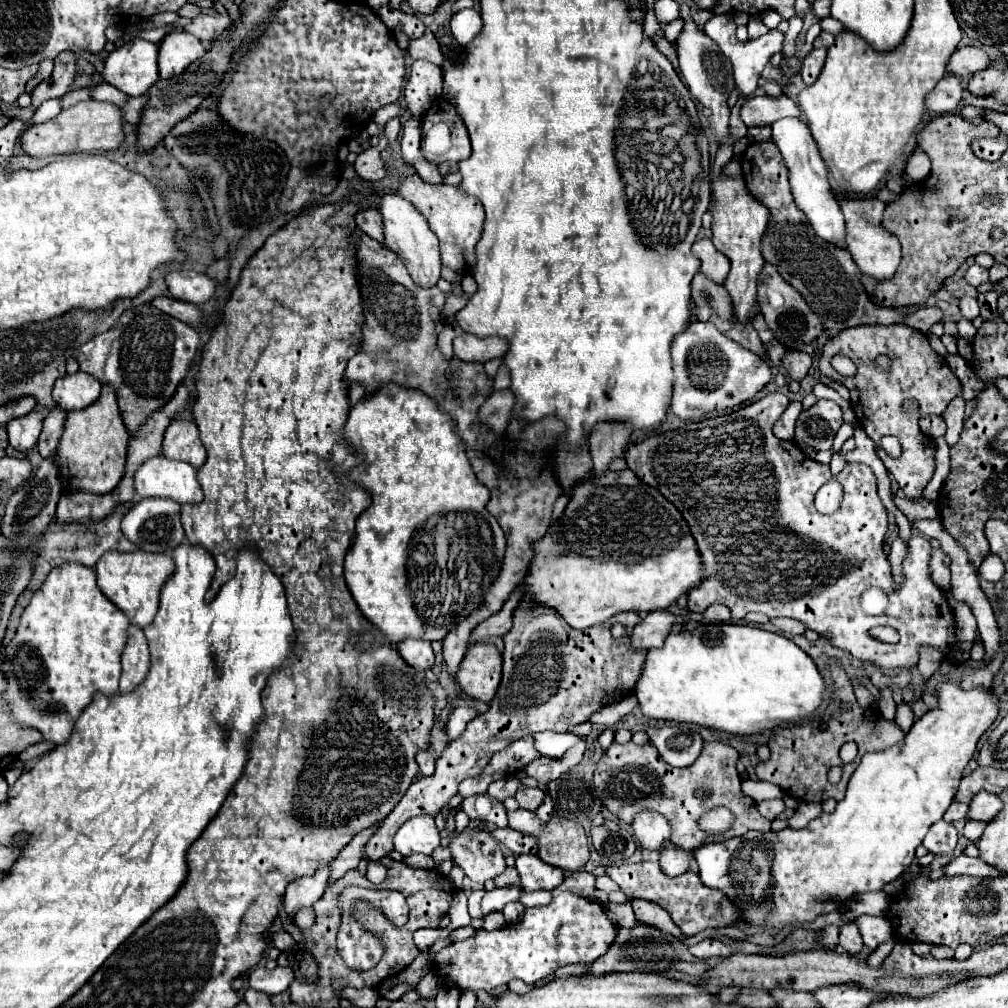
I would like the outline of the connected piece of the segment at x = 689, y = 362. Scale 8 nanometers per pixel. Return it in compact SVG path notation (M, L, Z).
M692 322L672 340L674 396L672 412L680 420L698 420L706 412L736 408L752 400L772 378L770 366L754 352L726 338L712 324Z

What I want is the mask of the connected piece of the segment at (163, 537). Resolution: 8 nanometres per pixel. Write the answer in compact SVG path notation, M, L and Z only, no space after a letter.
M144 498L130 508L122 520L124 536L144 552L172 552L184 542L184 528L180 522L180 504L166 498Z

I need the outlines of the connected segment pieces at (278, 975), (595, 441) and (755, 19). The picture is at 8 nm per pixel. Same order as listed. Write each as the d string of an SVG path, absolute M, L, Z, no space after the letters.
M254 968L248 976L248 986L254 990L260 990L264 994L280 994L284 992L290 982L294 980L294 972L292 968L274 968L274 970L266 970L266 968Z
M602 422L596 426L596 430L590 434L590 454L592 454L592 478L598 478L600 474L606 474L610 468L610 462L614 458L624 458L626 448L630 444L630 428L624 424L608 424Z
M750 16L750 22L748 22L748 38L750 40L756 40L756 38L760 38L766 32L768 32L768 28L764 26L762 18L760 16Z

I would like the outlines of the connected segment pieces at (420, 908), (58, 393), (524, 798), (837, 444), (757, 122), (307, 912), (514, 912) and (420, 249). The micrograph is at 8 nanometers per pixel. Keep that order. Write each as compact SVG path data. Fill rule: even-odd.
M392 862L392 866L388 868L388 876L382 882L382 888L392 888L392 890L398 890L404 894L404 898L410 906L412 922L416 922L414 926L418 926L418 928L438 928L440 920L446 916L450 902L454 898L454 886L448 882L448 878L440 876L436 870L408 868L402 862Z
M78 370L72 376L56 380L52 398L64 412L70 412L92 406L100 398L100 390L102 384L98 382L98 378L92 378L88 372Z
M522 786L518 792L516 792L516 802L520 808L526 808L526 810L536 810L542 802L544 802L544 792L540 788L528 788L528 786Z
M846 422L846 424L842 424L842 428L838 430L838 434L836 434L836 438L834 438L832 452L838 452L838 450L842 448L842 444L844 444L848 438L854 436L854 430L856 430L856 428L858 428L856 422Z
M760 94L760 96L748 98L740 106L740 120L748 128L768 126L768 124L774 124L776 120L780 120L784 116L800 116L800 110L798 110L796 102L790 100L788 96L782 96L780 100L774 100L774 98L768 98L768 96Z
M302 908L294 916L294 924L302 930L308 930L308 926L312 926L312 922L314 922L314 910L312 908Z
M510 902L510 904L504 906L504 910L502 910L506 922L516 922L522 912L524 912L524 906L522 906L520 902Z
M384 188L382 196L380 196L380 214L382 214L382 222L384 222L384 246L402 258L404 266L408 268L412 280L418 286L422 286L422 288L436 286L436 282L440 278L438 238L430 230L424 216L416 210L416 206L412 206L408 200L400 198L400 194L396 194L392 188Z

